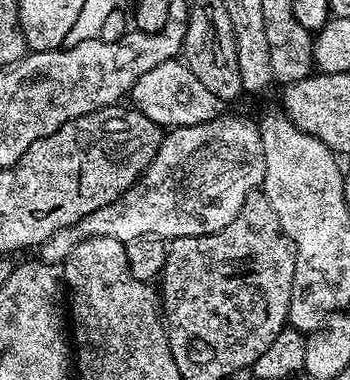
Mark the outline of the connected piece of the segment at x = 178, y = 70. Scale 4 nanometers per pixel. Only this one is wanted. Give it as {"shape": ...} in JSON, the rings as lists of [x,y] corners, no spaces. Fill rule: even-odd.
{"shape":[[[173,59],[159,64],[154,70],[146,72],[135,83],[129,93],[136,110],[142,117],[163,130],[193,127],[210,123],[217,114],[212,107],[214,99],[208,92],[192,82],[185,62]]]}

